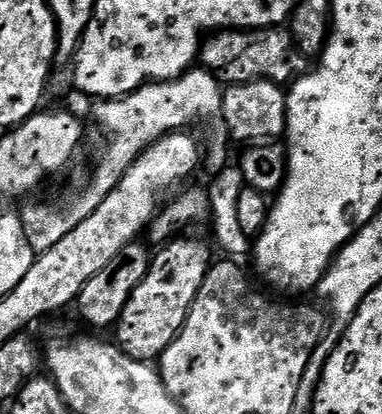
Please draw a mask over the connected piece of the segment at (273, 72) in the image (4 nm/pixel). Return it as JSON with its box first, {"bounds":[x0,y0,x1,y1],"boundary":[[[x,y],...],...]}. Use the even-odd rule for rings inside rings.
{"bounds":[199,28,307,87],"boundary":[[[280,28],[214,32],[204,38],[199,61],[225,87],[252,81],[273,81],[285,87],[307,69],[307,58],[297,50],[293,36]]]}

